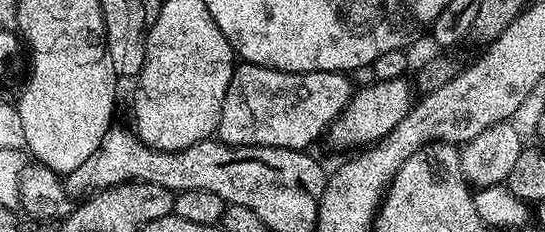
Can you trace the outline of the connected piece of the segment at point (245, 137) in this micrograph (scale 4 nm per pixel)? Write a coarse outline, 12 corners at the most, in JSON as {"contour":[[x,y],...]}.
{"contour":[[233,68],[215,135],[312,148],[354,92],[339,71]]}

